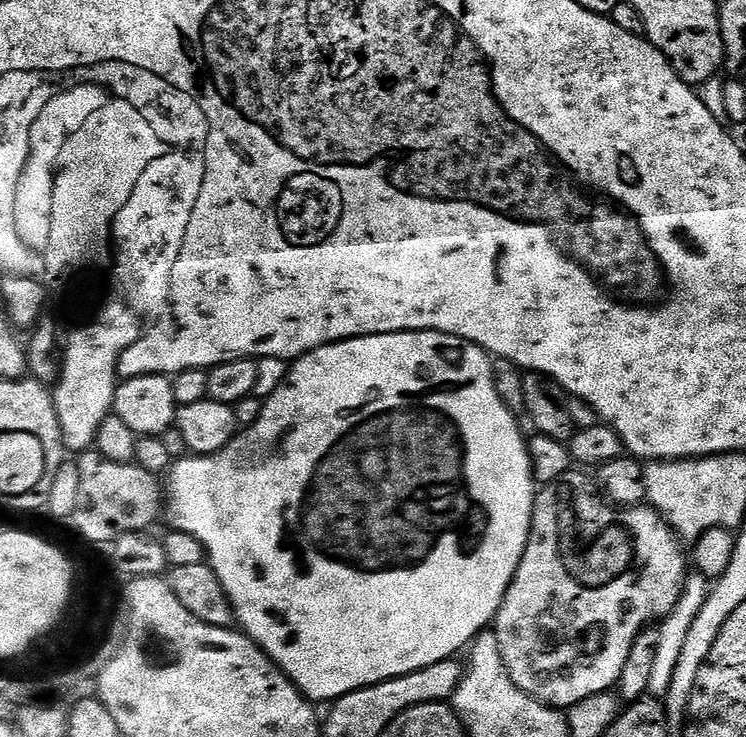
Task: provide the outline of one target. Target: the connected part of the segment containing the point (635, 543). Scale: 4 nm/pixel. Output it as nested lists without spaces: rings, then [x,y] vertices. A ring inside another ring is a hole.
[[[575,474],[563,476],[543,485],[535,493],[532,501],[532,525],[528,535],[528,545],[522,554],[522,562],[502,598],[500,608],[496,611],[494,631],[498,638],[498,650],[502,650],[502,662],[506,662],[506,670],[513,682],[526,694],[530,694],[538,702],[557,710],[569,710],[576,703],[592,695],[611,693],[617,687],[626,658],[630,655],[631,644],[638,638],[641,631],[657,622],[674,610],[678,598],[684,589],[684,581],[689,575],[690,568],[686,562],[686,552],[683,552],[681,541],[664,517],[651,506],[619,507],[613,506],[601,493],[595,492],[588,484],[580,484]]]

